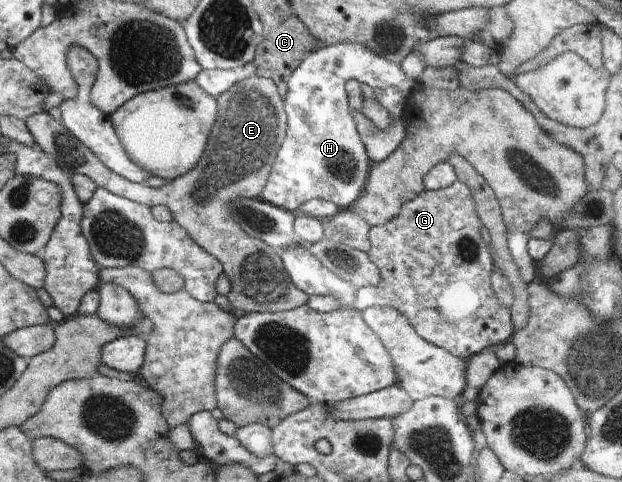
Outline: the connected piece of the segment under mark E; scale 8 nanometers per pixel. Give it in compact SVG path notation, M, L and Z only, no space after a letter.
M256 75L235 82L216 97L217 117L197 165L156 189L146 183L129 181L103 165L62 121L55 121L49 112L30 115L25 122L35 145L69 173L83 174L98 188L151 208L167 207L173 220L187 231L187 235L223 265L224 274L231 283L228 299L233 310L279 312L305 305L309 295L293 285L280 254L264 241L247 235L233 219L229 207L237 197L260 197L286 134L283 100L275 82L267 77Z

